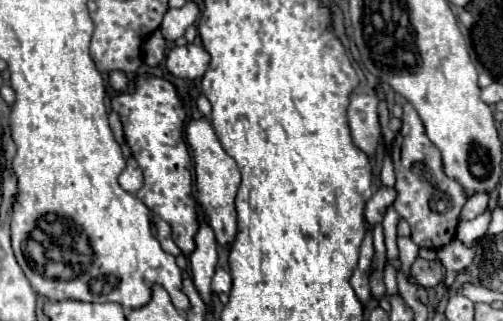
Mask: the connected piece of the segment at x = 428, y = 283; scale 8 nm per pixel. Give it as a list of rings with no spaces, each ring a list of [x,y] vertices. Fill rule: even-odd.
[[[418,257],[412,267],[412,275],[416,277],[416,283],[422,287],[436,287],[444,279],[442,263]]]

